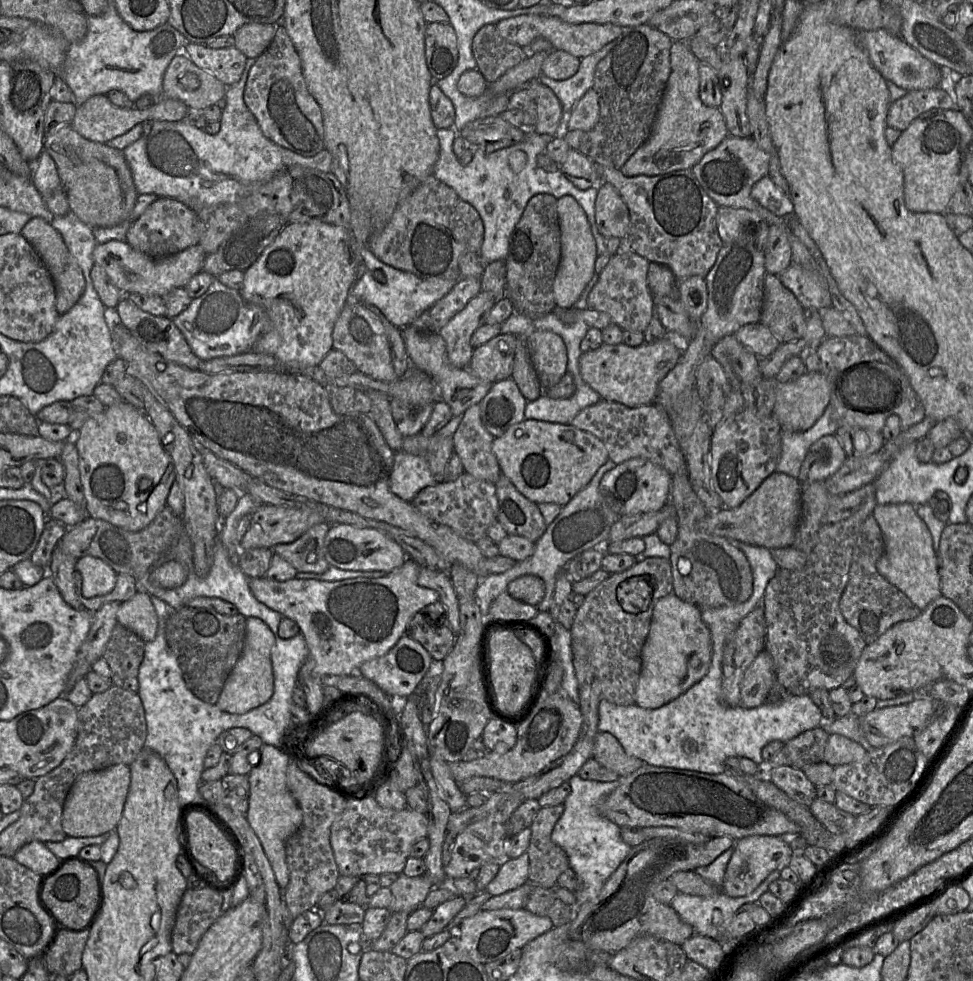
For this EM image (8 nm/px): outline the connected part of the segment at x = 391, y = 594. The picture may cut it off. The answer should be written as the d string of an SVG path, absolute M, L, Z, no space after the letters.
M410 558L404 564L380 578L351 578L339 581L313 579L291 579L275 581L265 577L249 578L249 587L254 597L268 608L293 620L304 636L309 654L299 669L297 684L304 678L351 675L357 673L360 665L386 654L405 634L407 624L422 608L439 601L436 591L417 584L420 566Z

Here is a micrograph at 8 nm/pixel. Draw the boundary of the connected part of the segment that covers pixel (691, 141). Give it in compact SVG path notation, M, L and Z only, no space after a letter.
M673 41L670 66L671 72L650 135L620 168L621 173L627 177L657 176L691 169L729 135L720 109L706 106L699 97L700 62L687 41Z

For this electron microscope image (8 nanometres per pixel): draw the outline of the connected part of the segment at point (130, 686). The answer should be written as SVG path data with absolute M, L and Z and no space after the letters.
M117 623L106 644L102 658L111 669L113 685L137 693L138 672L144 658L146 642L128 628Z

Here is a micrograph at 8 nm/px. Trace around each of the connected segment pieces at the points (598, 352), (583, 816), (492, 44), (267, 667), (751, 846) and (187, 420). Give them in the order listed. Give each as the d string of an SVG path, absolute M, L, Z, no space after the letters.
M668 332L664 338L656 342L644 342L637 347L629 346L623 342L616 345L603 343L598 348L581 354L579 359L580 374L582 379L603 399L619 402L629 407L652 404L655 402L660 381L676 365L682 355L681 343L681 340Z
M575 774L568 781L571 792L563 802L564 811L554 825L551 840L565 851L569 868L581 881L581 887L575 891L575 904L571 905L578 910L582 904L598 895L605 881L625 859L631 847L622 840L620 827L601 816L597 809L598 802L619 786L619 780L584 780Z
M494 24L482 26L472 40L472 53L477 67L488 84L497 81L527 55L522 47L503 39Z
M257 617L246 618L246 636L243 651L228 675L216 705L224 712L244 714L265 704L274 690L271 650L275 637L265 622Z
M753 835L738 839L725 870L722 890L730 897L752 893L779 865L787 866L796 851L779 836Z
M120 323L112 327L112 336L119 358L127 363L127 374L135 375L152 388L197 444L273 488L386 522L433 547L450 565L460 564L480 578L490 574L484 570L484 557L474 542L461 537L450 527L430 520L411 502L391 492L389 478L395 452L388 446L369 413L337 414L325 387L303 374L279 371L209 374L186 368L148 351Z

